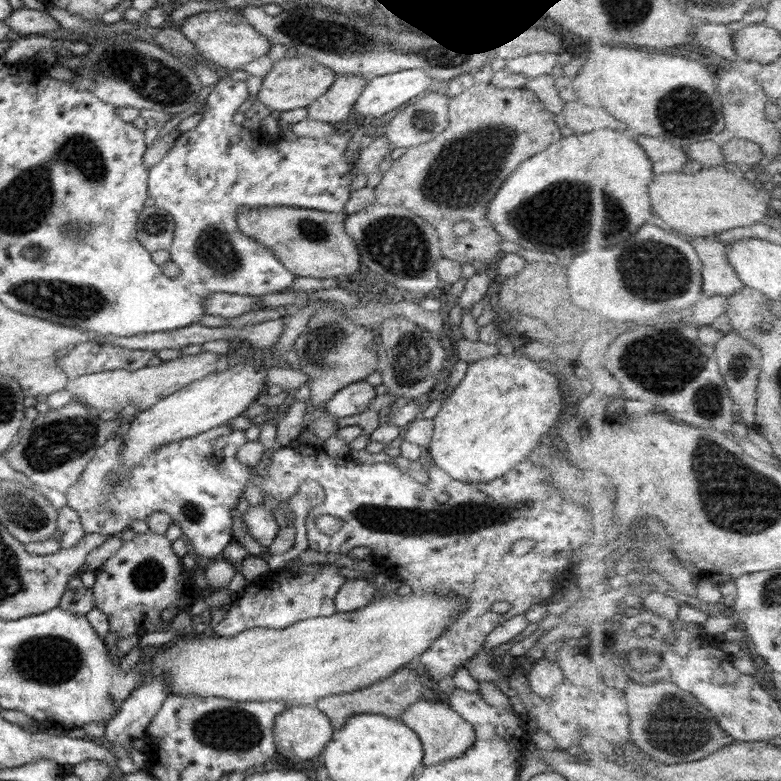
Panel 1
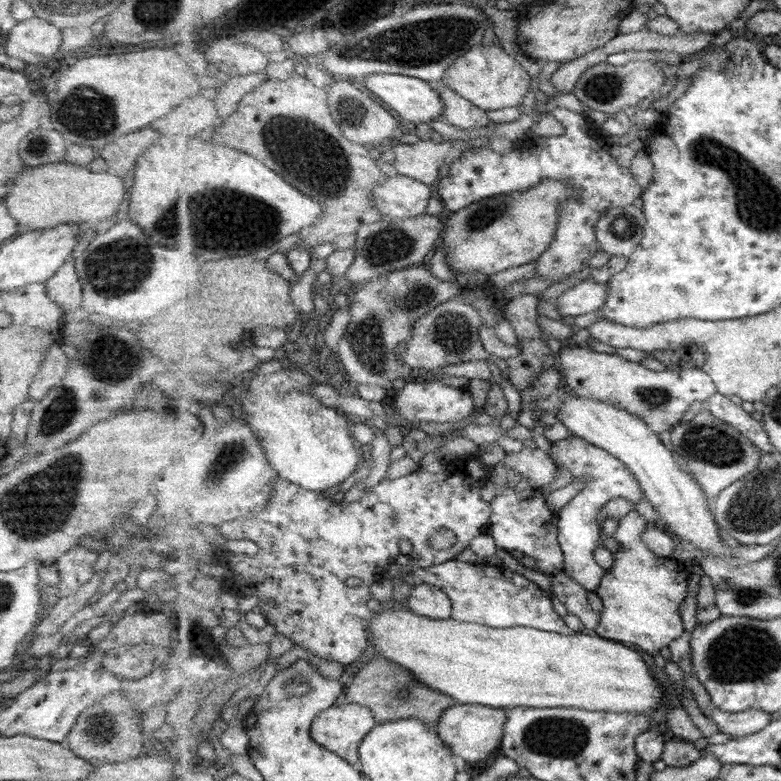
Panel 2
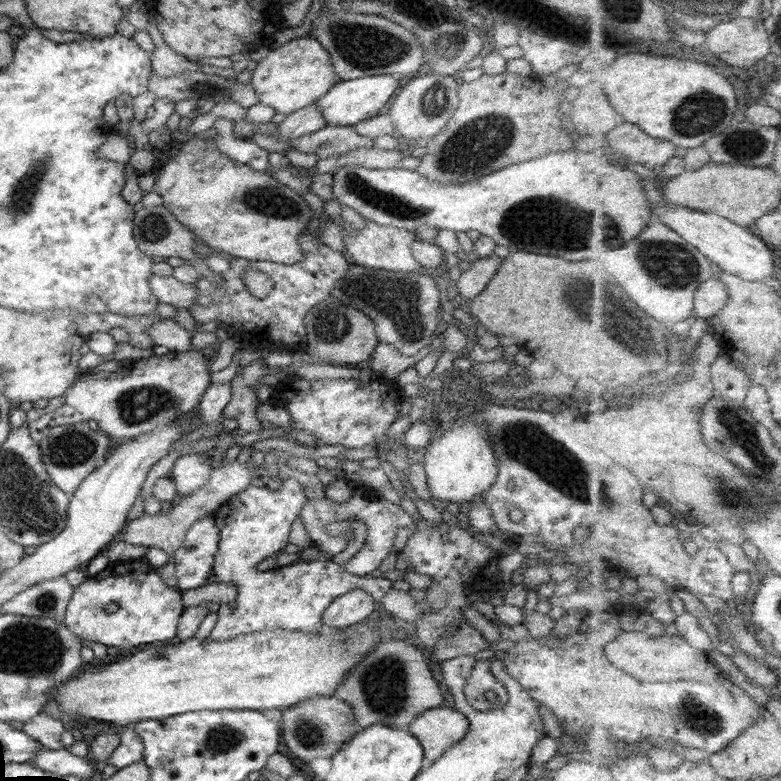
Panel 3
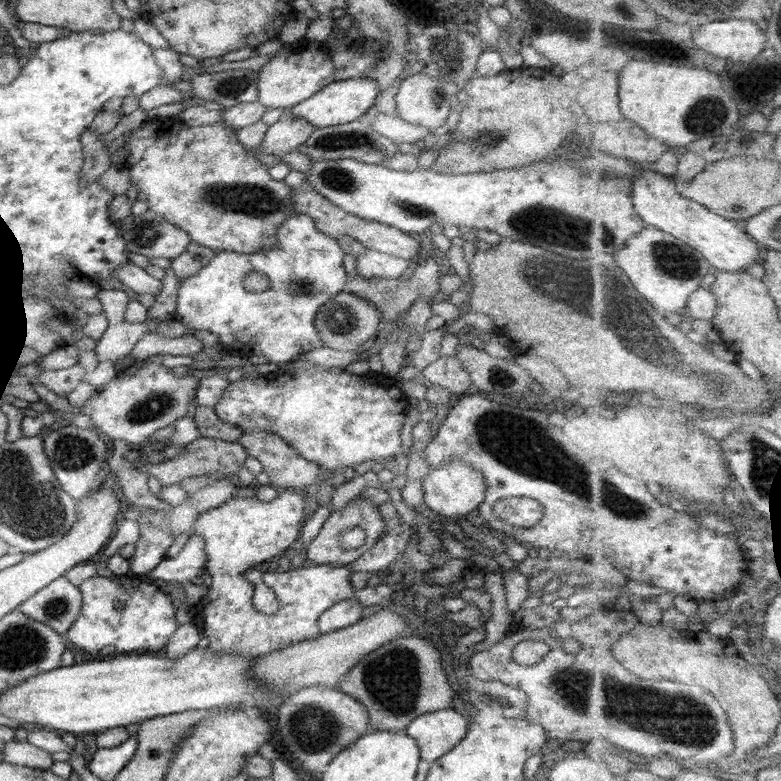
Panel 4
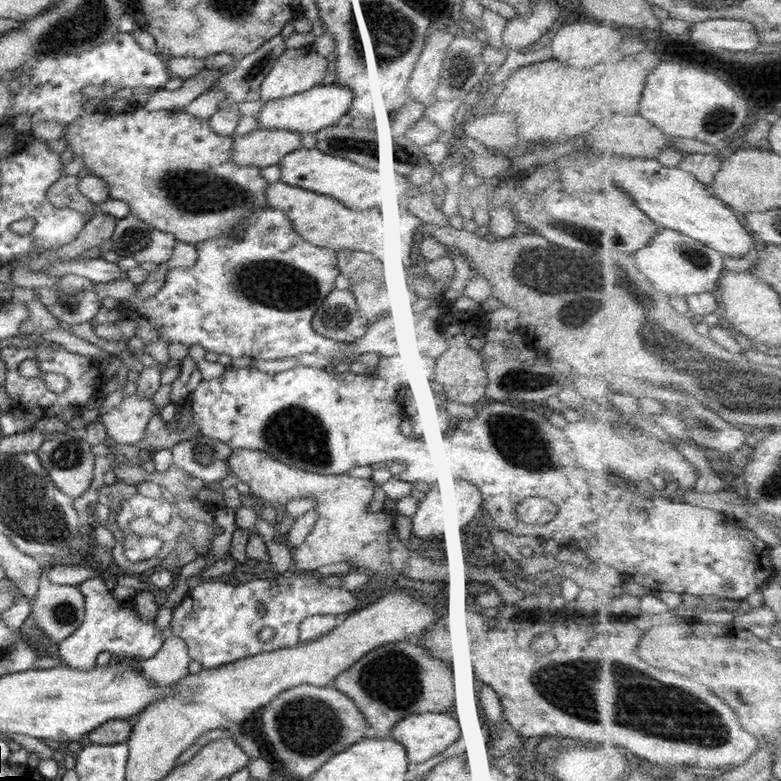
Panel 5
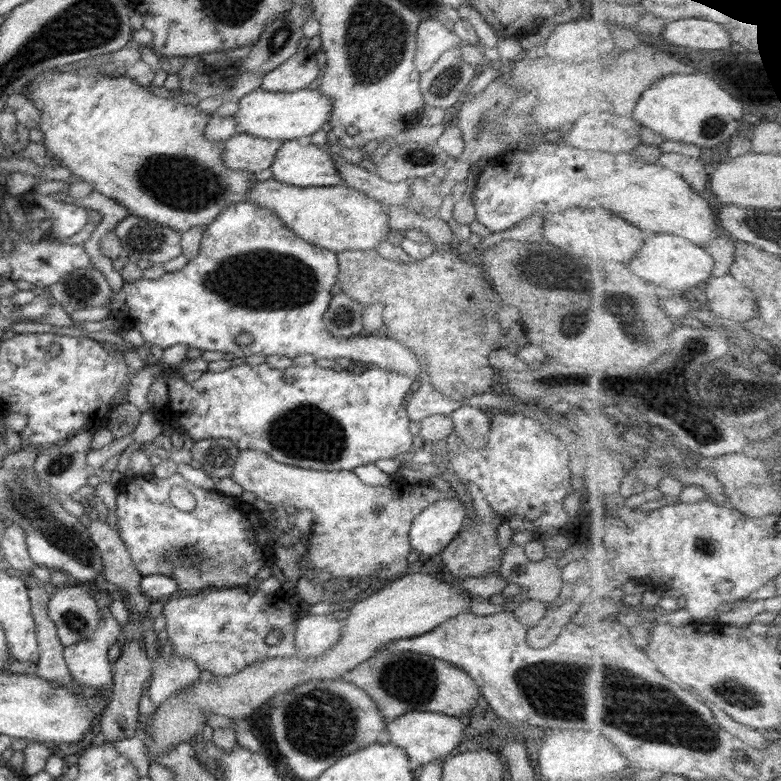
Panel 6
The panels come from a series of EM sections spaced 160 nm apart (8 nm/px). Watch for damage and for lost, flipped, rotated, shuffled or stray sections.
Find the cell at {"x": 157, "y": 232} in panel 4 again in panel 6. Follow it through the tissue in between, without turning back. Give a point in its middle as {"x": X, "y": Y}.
{"x": 142, "y": 239}

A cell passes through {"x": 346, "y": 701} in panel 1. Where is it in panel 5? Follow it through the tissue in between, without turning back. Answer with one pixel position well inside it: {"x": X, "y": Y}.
{"x": 397, "y": 680}

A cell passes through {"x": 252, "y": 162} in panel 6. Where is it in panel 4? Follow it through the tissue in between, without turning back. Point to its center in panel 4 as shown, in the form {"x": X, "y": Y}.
{"x": 285, "y": 136}

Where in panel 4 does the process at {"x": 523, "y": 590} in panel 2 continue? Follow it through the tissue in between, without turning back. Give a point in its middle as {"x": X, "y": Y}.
{"x": 243, "y": 532}

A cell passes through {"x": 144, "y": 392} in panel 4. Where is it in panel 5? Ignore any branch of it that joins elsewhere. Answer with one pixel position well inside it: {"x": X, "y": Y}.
{"x": 127, "y": 424}

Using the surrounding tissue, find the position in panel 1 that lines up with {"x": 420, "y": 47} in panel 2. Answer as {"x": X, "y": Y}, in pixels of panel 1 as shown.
{"x": 360, "y": 47}

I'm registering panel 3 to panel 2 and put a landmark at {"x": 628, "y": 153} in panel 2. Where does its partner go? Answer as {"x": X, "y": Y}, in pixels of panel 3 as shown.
{"x": 152, "y": 153}

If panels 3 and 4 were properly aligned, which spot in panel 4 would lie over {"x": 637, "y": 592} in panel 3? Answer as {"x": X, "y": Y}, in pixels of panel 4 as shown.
{"x": 637, "y": 592}

